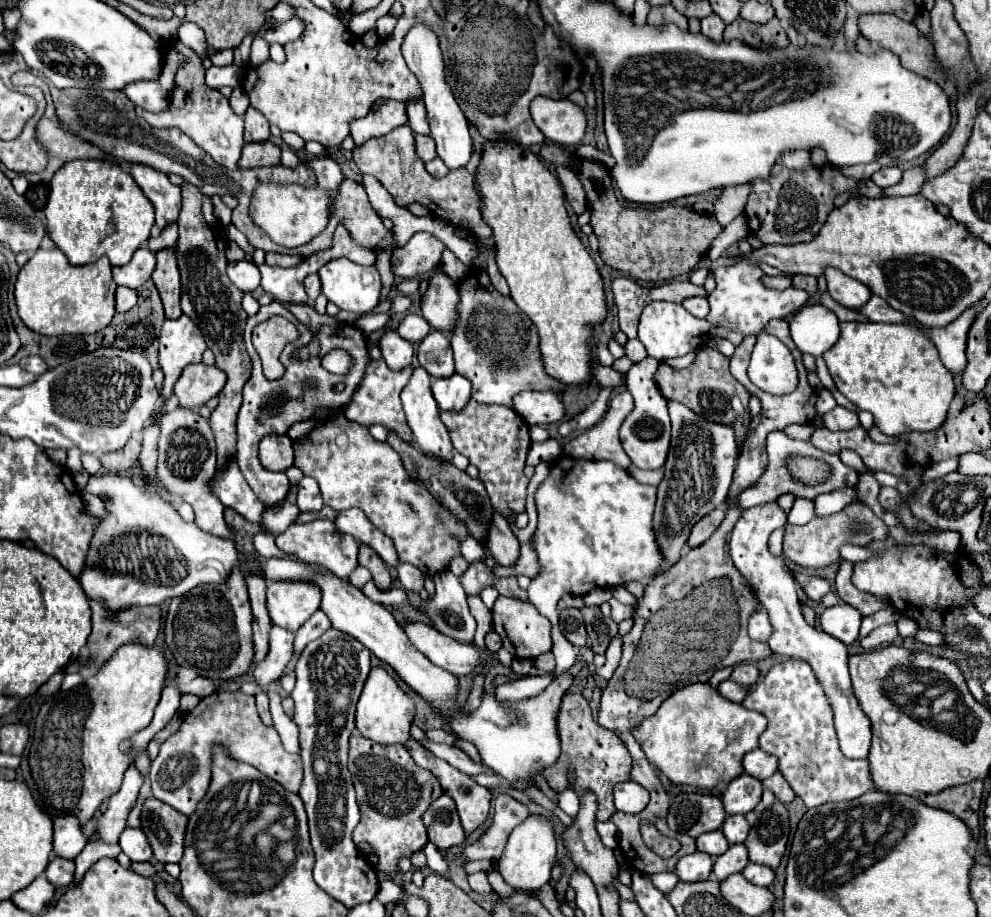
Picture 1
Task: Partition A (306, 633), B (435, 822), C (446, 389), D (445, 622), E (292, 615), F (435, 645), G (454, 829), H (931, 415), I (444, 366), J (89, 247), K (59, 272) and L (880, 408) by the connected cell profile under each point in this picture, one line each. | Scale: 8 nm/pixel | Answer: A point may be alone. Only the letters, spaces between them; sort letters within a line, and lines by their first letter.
A
B G
C
D
E
F
H L
I
J
K

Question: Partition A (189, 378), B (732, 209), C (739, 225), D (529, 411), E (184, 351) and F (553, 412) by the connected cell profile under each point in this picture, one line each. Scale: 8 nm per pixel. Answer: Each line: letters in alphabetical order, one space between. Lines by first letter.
A
B
C
D F
E

